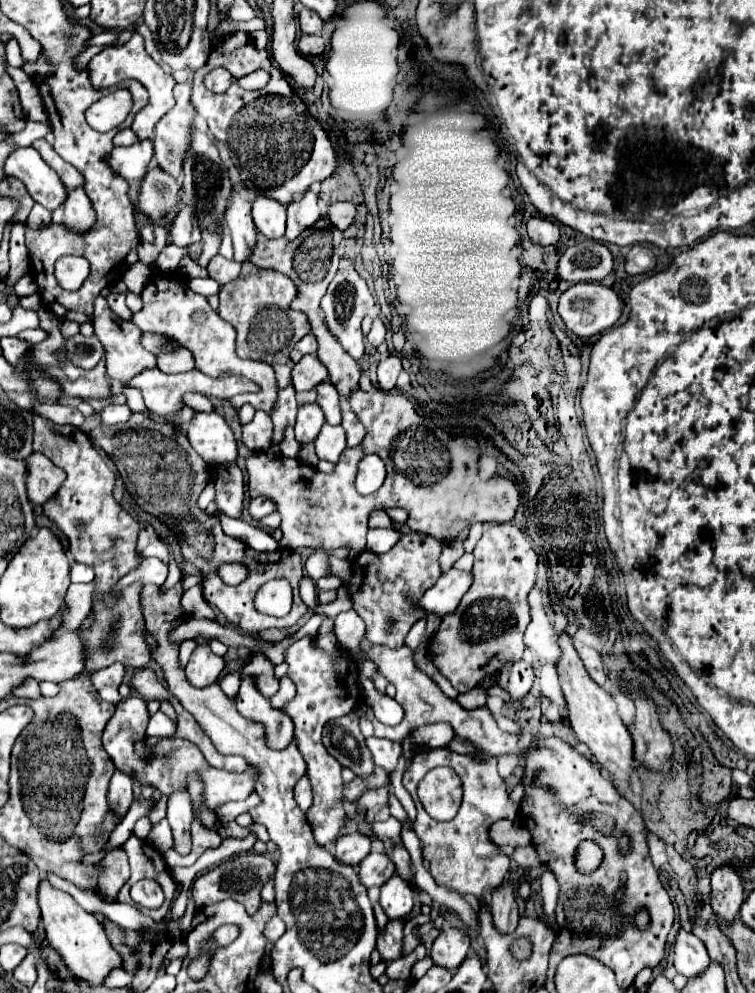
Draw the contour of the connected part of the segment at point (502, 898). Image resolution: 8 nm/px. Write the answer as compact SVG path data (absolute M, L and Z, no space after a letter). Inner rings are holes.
M504 881L504 885L496 887L492 891L492 901L490 901L494 925L500 933L512 933L518 925L518 905L516 905L516 893L514 885L510 881Z

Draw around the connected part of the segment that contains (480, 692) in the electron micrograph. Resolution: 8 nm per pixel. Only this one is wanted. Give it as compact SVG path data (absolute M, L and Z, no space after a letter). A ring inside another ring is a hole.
M478 687L474 691L468 691L464 695L458 695L458 703L464 709L480 709L480 707L486 707L486 689L484 687Z

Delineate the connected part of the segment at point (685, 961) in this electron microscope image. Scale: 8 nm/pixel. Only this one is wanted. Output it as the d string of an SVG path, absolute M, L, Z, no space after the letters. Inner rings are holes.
M680 929L674 941L674 967L684 977L694 977L702 973L710 963L704 943L690 931Z

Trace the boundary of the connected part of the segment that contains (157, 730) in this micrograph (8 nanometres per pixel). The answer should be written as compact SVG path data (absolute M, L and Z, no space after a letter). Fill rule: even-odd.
M158 711L156 715L150 717L148 727L146 727L146 737L154 737L154 735L172 735L176 731L174 723L162 713Z

